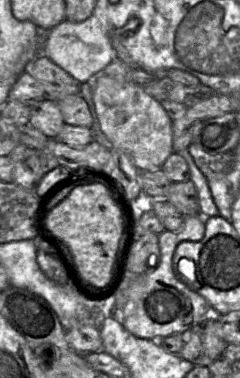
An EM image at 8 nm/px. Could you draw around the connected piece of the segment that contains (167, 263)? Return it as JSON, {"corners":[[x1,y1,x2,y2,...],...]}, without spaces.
{"corners":[[201,214,185,216,181,230,164,230,158,235,160,261,155,269,140,274,130,288,130,295,122,310,122,325,132,335,157,341,174,334,182,334,204,317,221,316,208,301,189,289,175,275,172,258,177,245,183,241,200,241,205,233,205,217]]}

